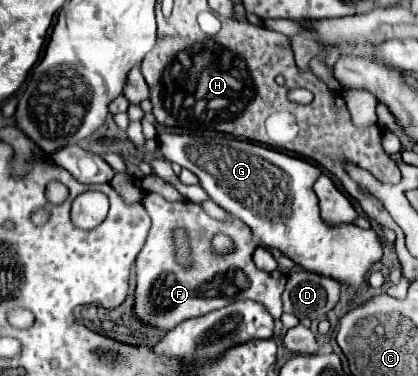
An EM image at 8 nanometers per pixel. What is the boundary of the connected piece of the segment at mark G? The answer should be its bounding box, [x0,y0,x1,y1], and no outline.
[159,132,383,286]

